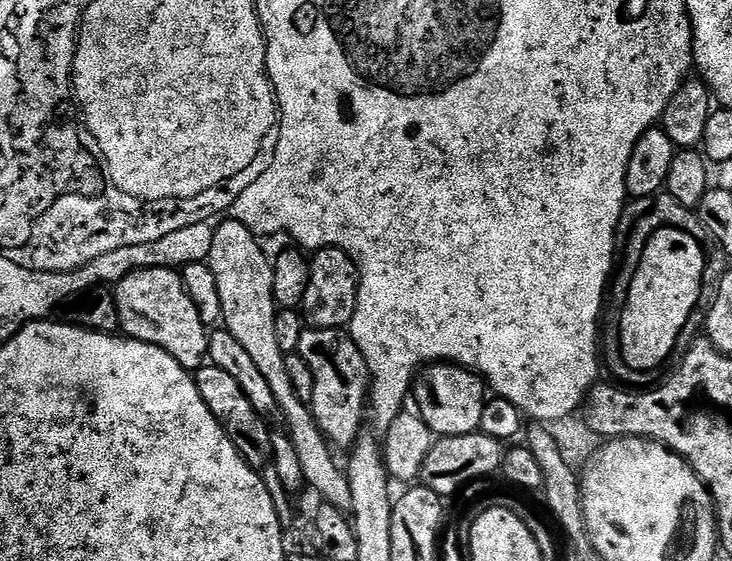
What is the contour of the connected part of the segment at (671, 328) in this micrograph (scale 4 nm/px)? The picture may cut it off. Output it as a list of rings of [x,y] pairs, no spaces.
[[[657,228],[651,235],[640,256],[640,269],[632,276],[624,317],[620,320],[620,348],[625,362],[636,372],[652,372],[667,362],[704,292],[704,248],[695,240],[697,237],[683,228]]]

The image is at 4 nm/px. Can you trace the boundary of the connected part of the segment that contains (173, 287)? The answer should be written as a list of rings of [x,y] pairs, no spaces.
[[[141,268],[133,271],[131,276],[124,277],[115,285],[114,295],[116,305],[120,310],[120,322],[123,335],[141,340],[147,344],[158,346],[169,352],[177,362],[189,370],[199,370],[205,367],[209,359],[209,329],[204,329],[204,320],[200,317],[200,308],[194,297],[188,293],[179,271],[170,268]]]

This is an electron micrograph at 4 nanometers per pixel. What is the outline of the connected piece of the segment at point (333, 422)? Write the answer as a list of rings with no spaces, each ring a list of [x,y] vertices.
[[[310,328],[302,333],[298,354],[311,367],[315,378],[315,394],[310,401],[314,420],[333,445],[349,447],[357,440],[352,432],[360,434],[363,429],[370,398],[372,379],[362,352],[345,329]]]

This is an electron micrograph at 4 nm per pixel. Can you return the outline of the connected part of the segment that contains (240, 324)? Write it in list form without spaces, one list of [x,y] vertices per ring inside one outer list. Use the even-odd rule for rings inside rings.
[[[238,220],[224,221],[214,236],[214,242],[211,244],[208,266],[210,266],[216,280],[222,314],[226,322],[224,323],[225,329],[254,358],[254,363],[260,368],[264,378],[271,386],[274,397],[278,395],[278,392],[282,392],[282,394],[286,394],[286,392],[296,394],[293,383],[290,382],[287,355],[280,337],[280,310],[276,302],[273,261],[270,256],[268,258],[259,240],[261,239],[249,225]]]

